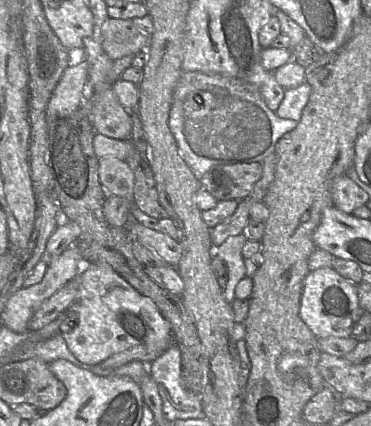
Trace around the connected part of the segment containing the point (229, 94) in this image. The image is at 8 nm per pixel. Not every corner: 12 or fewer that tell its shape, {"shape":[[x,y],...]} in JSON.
{"shape":[[183,71],[168,124],[200,178],[262,163],[298,122],[238,78]]}

